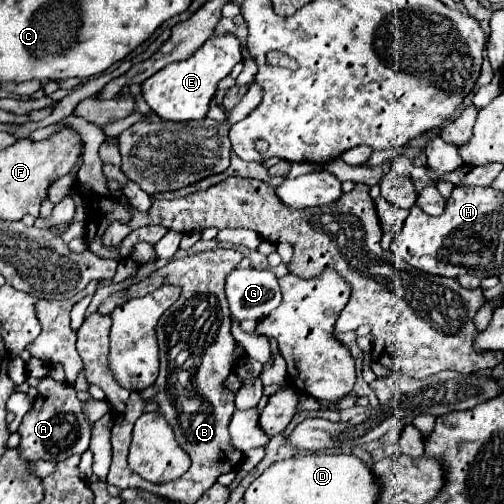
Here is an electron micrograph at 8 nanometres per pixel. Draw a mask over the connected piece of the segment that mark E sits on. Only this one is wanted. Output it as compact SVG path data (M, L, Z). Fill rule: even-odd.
M213 35L205 41L201 49L193 53L193 57L185 61L171 63L157 71L153 77L143 81L141 95L151 111L163 121L191 121L203 119L209 111L209 103L217 91L217 83L231 73L231 69L241 61L239 39L235 35Z

